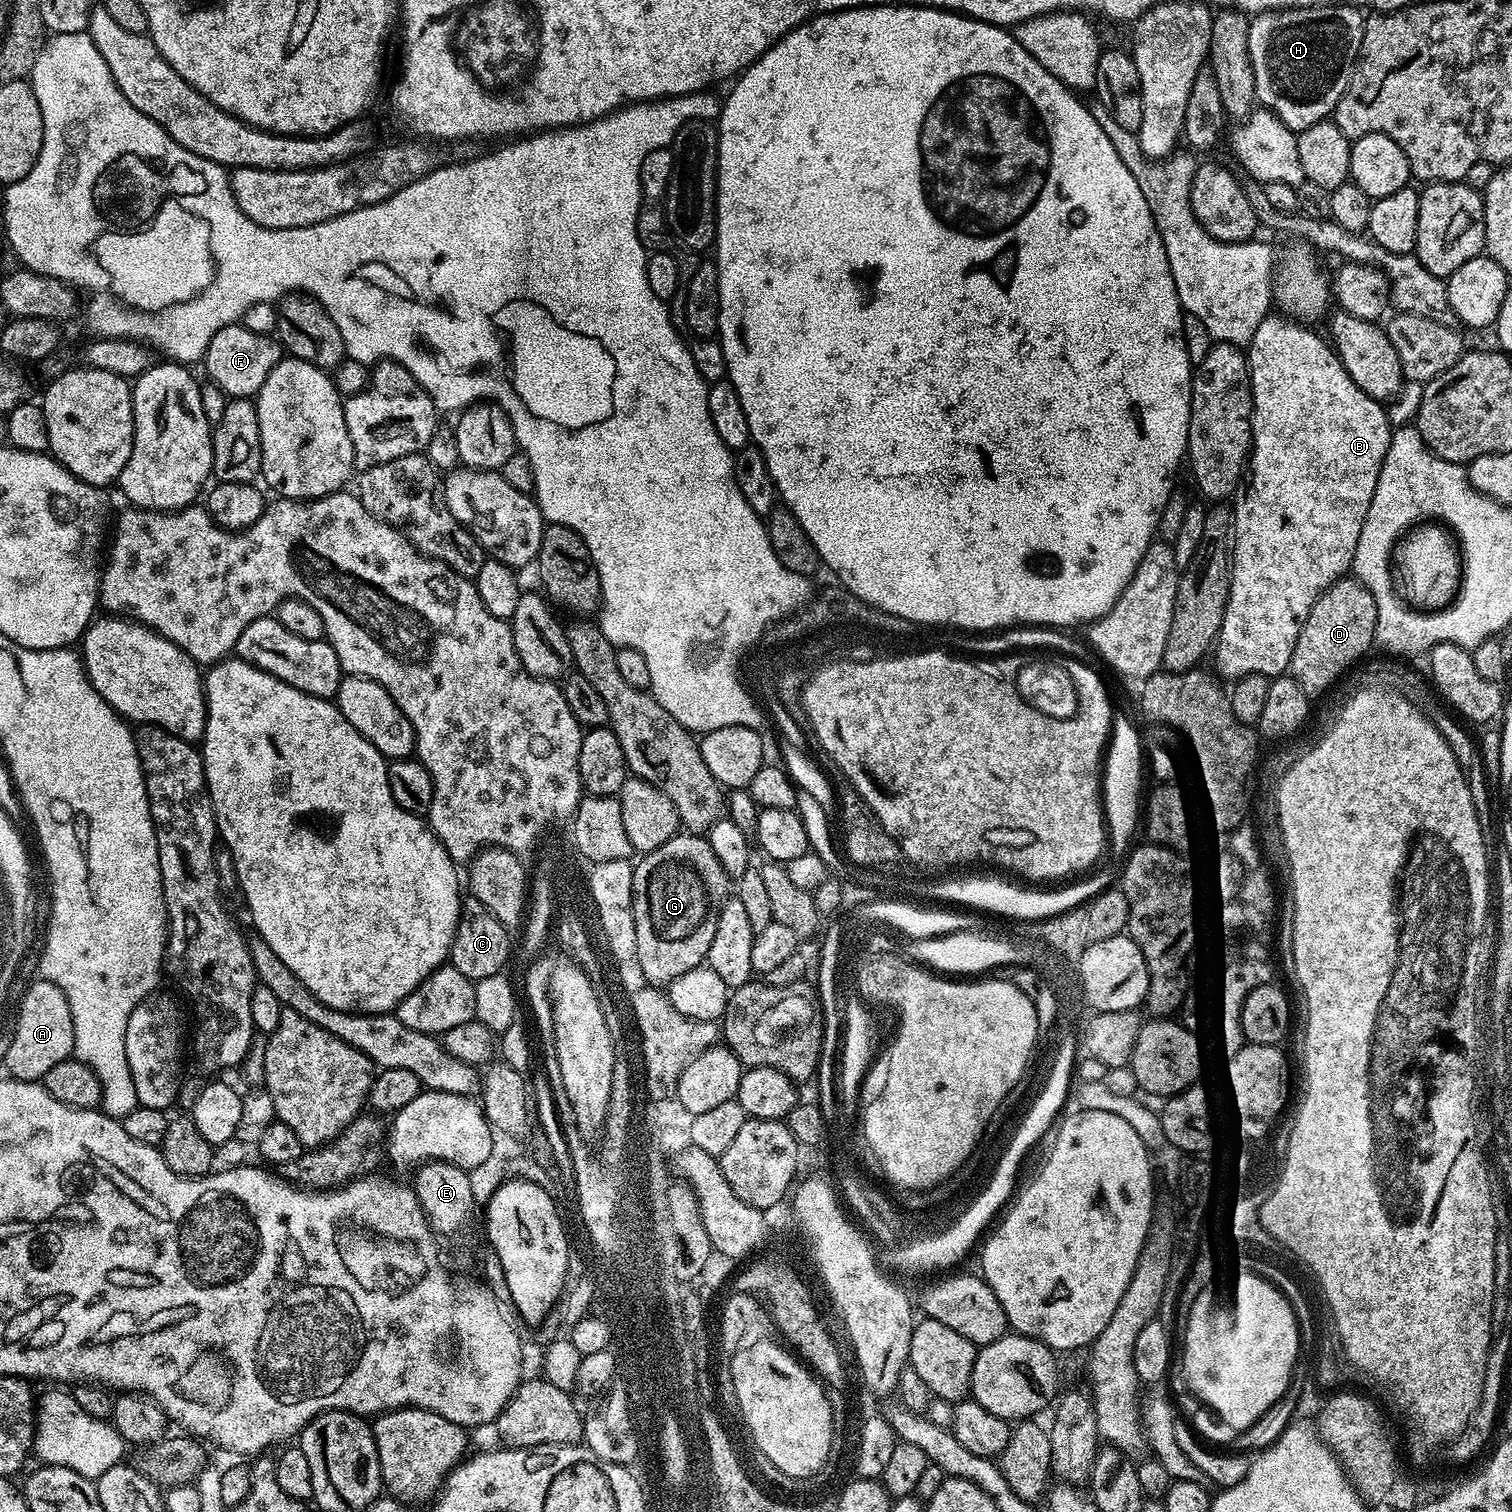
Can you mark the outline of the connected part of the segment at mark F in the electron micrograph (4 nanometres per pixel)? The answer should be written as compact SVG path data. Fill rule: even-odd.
M237 322L227 324L222 330L218 330L218 334L214 334L214 338L210 338L210 346L204 349L202 364L208 371L207 379L217 384L225 396L252 398L281 358L281 345L272 336L254 334L243 323Z

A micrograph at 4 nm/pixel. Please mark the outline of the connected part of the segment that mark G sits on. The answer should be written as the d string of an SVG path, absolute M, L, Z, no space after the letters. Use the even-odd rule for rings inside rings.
M677 834L671 836L653 852L641 855L633 867L632 909L634 926L638 934L638 950L635 963L640 964L640 972L652 986L667 986L674 978L686 974L686 970L701 967L707 961L710 942L718 930L720 906L730 896L730 877L718 862L710 842L700 834Z

